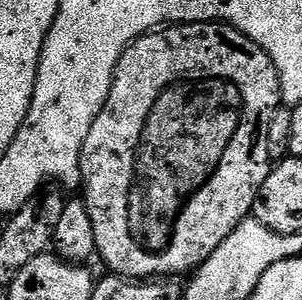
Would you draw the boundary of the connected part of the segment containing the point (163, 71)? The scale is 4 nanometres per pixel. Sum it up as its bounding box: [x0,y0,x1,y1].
[80,22,281,282]

